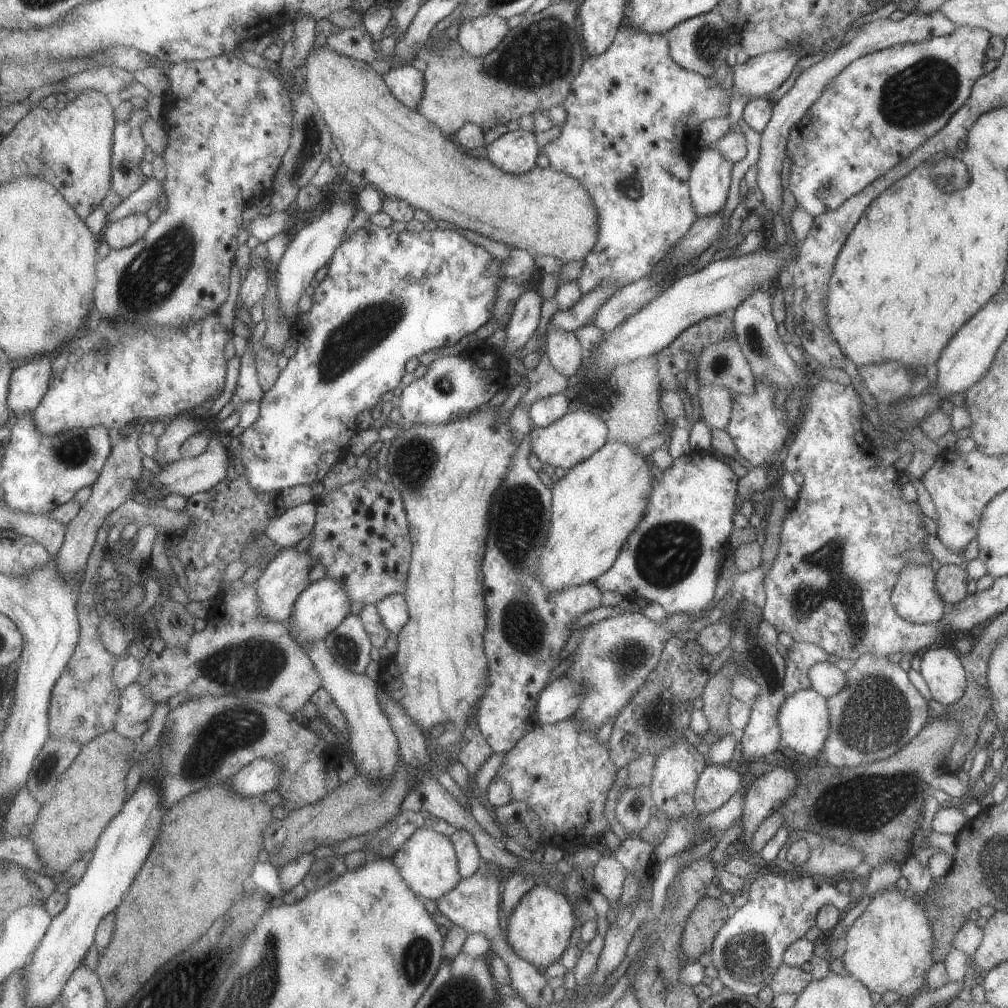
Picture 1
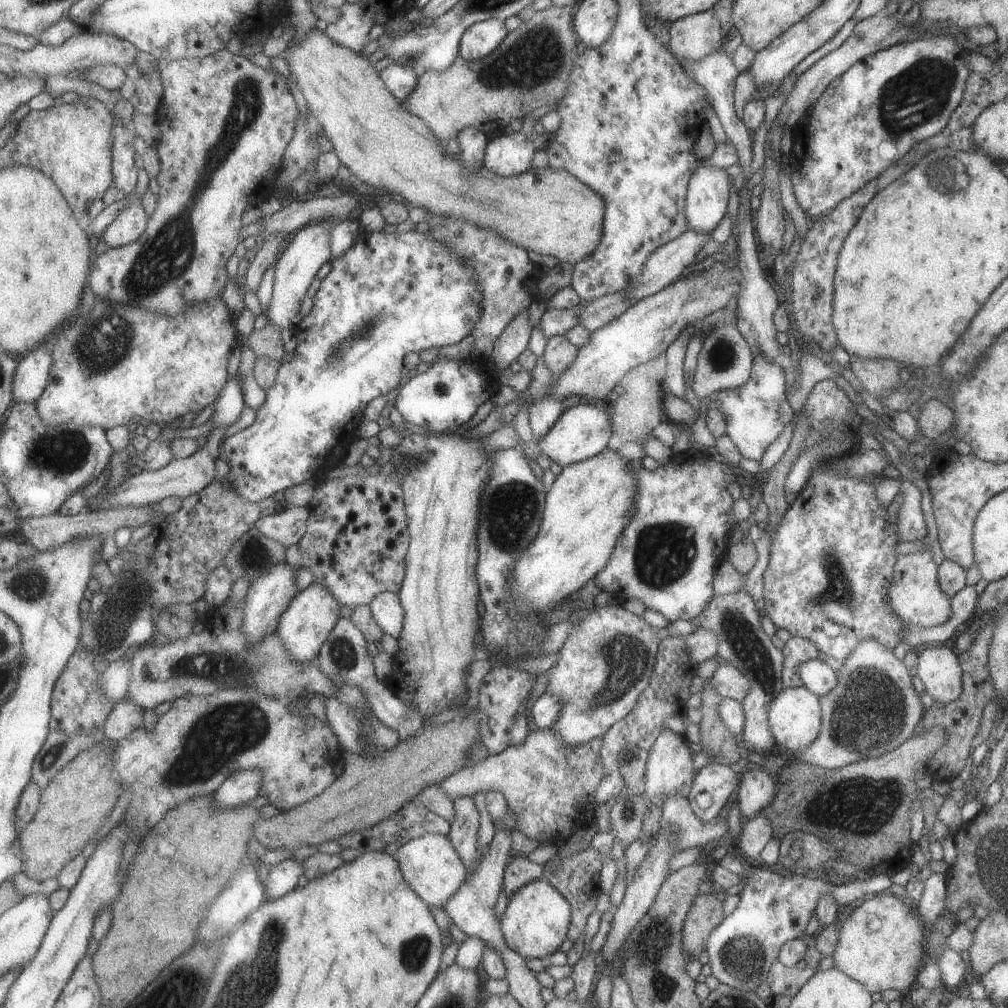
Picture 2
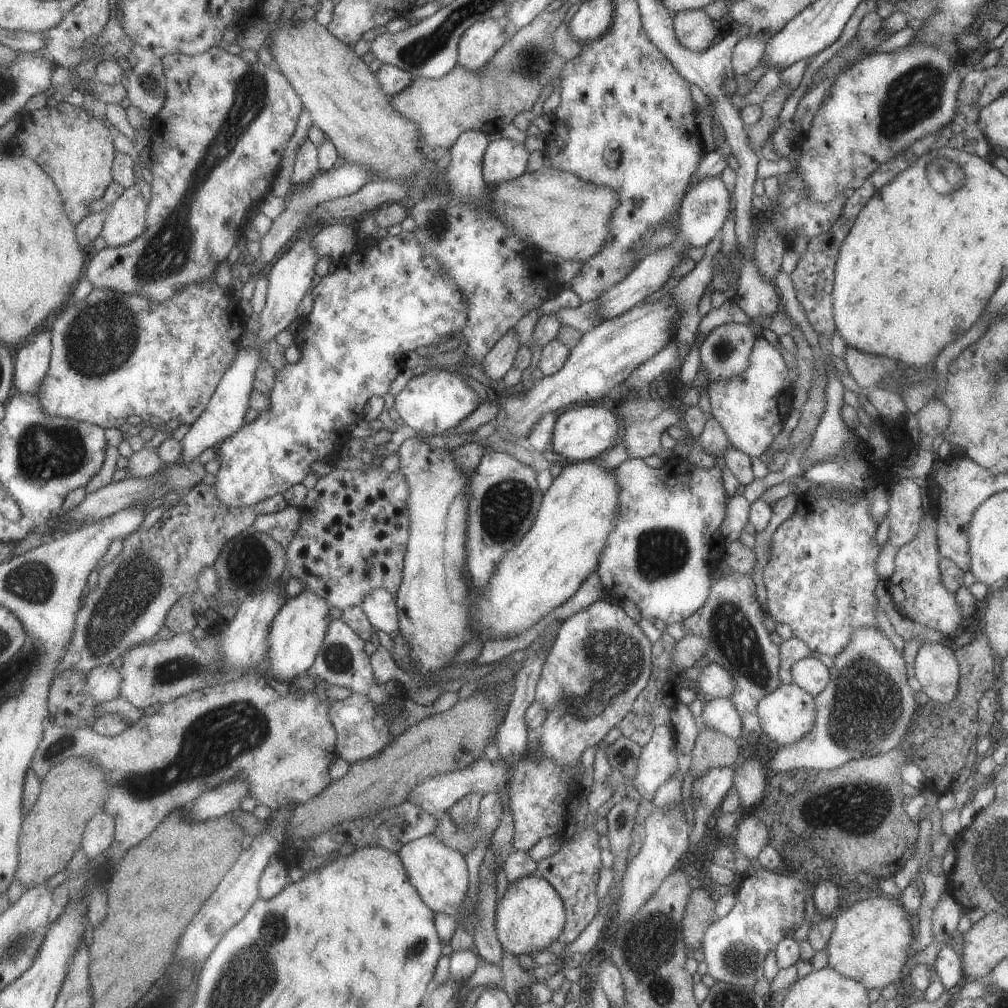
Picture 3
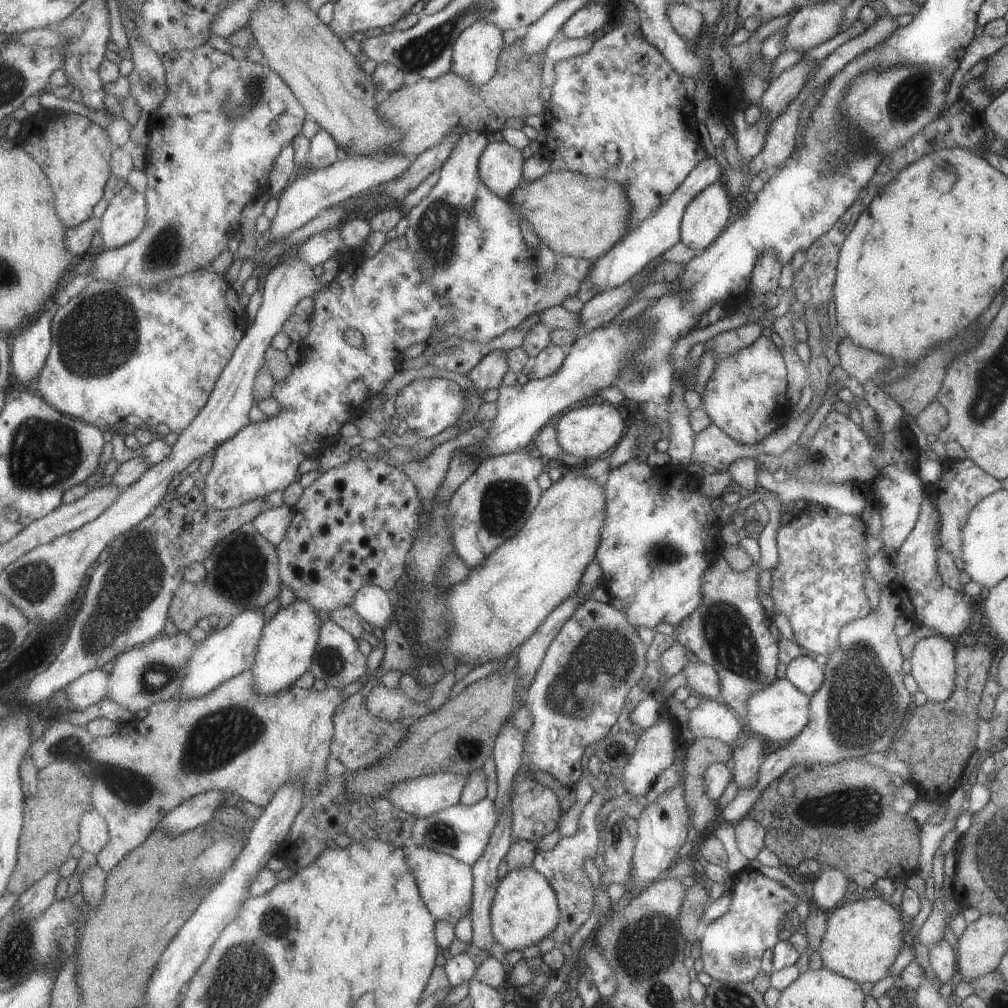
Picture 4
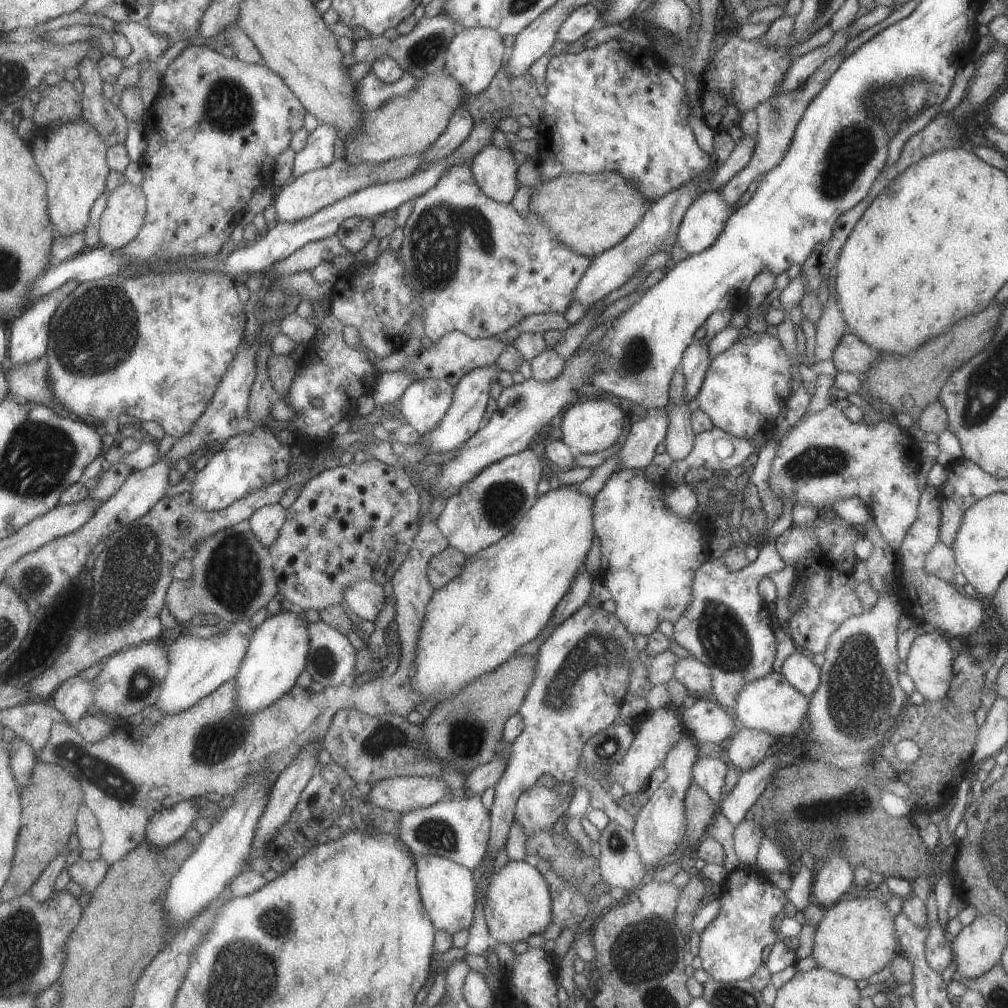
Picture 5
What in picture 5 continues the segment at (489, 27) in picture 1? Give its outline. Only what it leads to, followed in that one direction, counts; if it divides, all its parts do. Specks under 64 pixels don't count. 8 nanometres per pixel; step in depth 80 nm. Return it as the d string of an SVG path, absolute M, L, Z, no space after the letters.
M467 27L455 33L446 47L443 72L451 75L466 93L474 95L484 89L492 76L503 66L504 46L502 36L493 29Z

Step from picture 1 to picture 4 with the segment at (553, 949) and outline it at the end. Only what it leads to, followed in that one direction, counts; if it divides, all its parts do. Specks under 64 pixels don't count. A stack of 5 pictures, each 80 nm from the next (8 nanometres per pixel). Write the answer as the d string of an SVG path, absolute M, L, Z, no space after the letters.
M521 867L508 870L498 882L490 902L490 929L505 951L522 951L526 946L536 945L543 937L548 937L557 926L559 915L558 902L547 879L532 867Z

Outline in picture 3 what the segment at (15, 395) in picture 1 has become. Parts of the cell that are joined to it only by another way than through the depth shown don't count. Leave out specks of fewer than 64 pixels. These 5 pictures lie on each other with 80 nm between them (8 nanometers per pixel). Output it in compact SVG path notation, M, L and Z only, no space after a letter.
M50 325L39 330L27 344L15 352L15 386L17 392L38 395L52 361L52 333Z

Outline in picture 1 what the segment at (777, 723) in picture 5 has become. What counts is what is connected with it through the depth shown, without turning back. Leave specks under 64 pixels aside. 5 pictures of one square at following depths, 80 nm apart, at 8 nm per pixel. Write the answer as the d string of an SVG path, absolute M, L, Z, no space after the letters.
M812 688L795 691L786 696L777 713L780 740L783 749L807 756L812 762L819 762L821 749L828 737L830 727L826 698Z

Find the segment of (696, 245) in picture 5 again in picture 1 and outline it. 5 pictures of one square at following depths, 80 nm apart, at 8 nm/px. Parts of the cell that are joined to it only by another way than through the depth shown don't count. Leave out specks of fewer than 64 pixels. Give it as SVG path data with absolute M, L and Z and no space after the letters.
M707 144L690 166L688 189L696 217L721 211L731 182L733 164L713 146Z

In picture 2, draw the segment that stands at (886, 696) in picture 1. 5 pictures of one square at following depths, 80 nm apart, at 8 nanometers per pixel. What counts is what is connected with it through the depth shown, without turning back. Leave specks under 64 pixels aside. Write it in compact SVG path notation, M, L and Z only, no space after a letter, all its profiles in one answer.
M873 639L859 641L846 656L843 665L836 672L836 686L819 697L821 724L814 741L799 753L792 752L804 763L824 769L838 769L842 766L880 757L891 752L918 731L924 709L919 693L913 688L908 669L895 658L891 649L881 646Z

